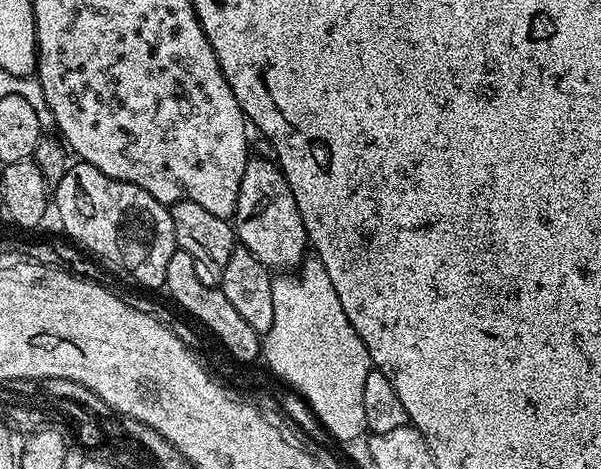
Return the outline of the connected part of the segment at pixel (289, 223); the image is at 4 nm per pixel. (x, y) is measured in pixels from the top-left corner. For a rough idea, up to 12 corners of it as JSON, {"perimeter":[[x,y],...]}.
{"perimeter":[[249,157],[234,229],[269,271],[305,261],[308,233],[275,161]]}

